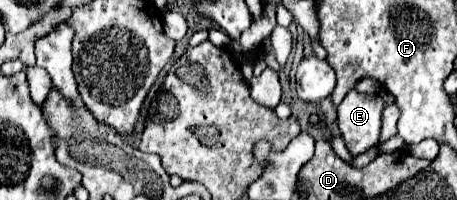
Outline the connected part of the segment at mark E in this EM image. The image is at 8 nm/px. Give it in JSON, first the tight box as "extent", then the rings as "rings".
{"extent":[339,89,383,155],"rings":[[[351,89],[339,105],[339,129],[351,155],[359,155],[377,145],[381,129],[383,99]]]}

